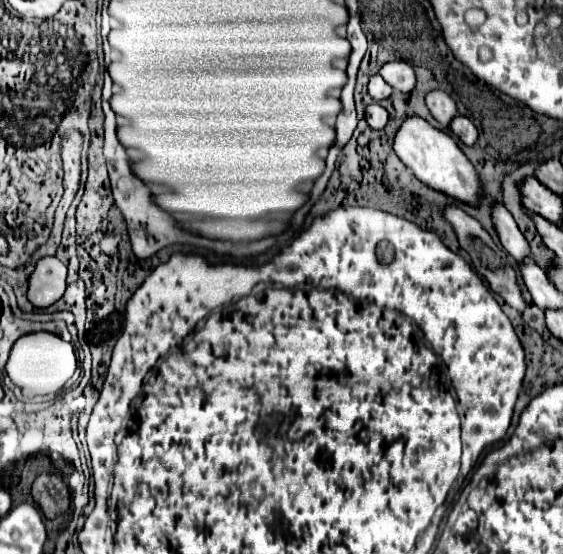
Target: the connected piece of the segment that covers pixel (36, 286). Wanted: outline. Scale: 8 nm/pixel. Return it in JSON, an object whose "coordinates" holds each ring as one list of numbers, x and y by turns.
{"coordinates":[[56,256,42,258,30,276,28,300,36,308,48,308,62,298,64,290,66,290,66,266]]}

